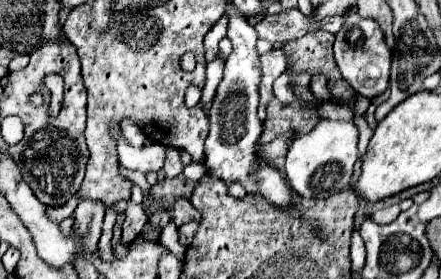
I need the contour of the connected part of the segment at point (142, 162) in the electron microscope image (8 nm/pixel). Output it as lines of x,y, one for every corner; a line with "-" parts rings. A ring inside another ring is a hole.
118,135
118,157
126,169
140,171
144,175
148,175
148,173
158,175
164,165
164,159
166,159
166,147
148,145
146,149
136,149
136,147
130,147
122,135

